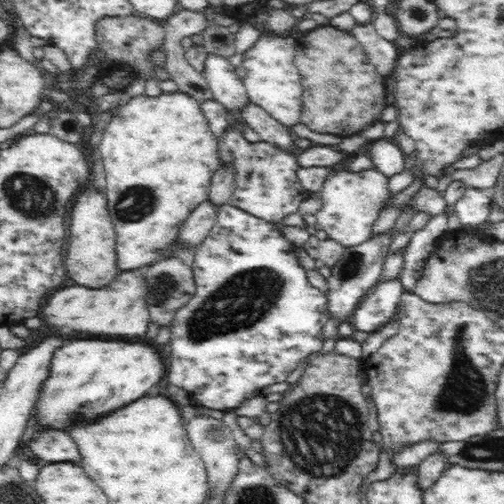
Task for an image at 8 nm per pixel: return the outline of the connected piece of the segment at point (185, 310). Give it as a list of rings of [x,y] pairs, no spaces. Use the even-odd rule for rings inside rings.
[[[221,204],[218,208],[218,216],[215,225],[210,229],[208,236],[197,246],[195,259],[192,262],[192,278],[196,283],[194,296],[189,299],[186,305],[175,313],[170,325],[170,358],[166,358],[166,378],[174,386],[186,390],[189,398],[194,404],[201,405],[212,410],[228,411],[237,407],[244,399],[250,396],[258,396],[260,390],[266,385],[274,382],[285,382],[286,376],[296,369],[299,362],[313,353],[321,350],[324,344],[324,326],[331,317],[327,312],[326,291],[320,290],[310,284],[307,279],[306,268],[298,261],[296,256],[297,246],[290,242],[282,231],[276,227],[276,223],[268,222],[257,216],[252,216],[230,204]]]

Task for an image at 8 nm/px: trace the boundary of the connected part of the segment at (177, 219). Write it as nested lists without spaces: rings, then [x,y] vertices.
[[[180,90],[174,92],[162,91],[156,96],[149,96],[146,93],[140,94],[131,97],[119,109],[118,113],[111,118],[110,123],[105,128],[99,145],[106,174],[105,193],[107,196],[107,205],[112,222],[114,222],[113,225],[116,233],[117,267],[122,271],[128,269],[145,269],[146,266],[150,266],[154,261],[165,258],[166,250],[170,248],[172,241],[179,237],[178,232],[180,232],[182,224],[193,213],[196,206],[202,204],[202,202],[209,198],[211,178],[221,162],[219,157],[220,142],[210,130],[208,119],[200,109],[199,102],[192,95],[188,95],[188,93]]]

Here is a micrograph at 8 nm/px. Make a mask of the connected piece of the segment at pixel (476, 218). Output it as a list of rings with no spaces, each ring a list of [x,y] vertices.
[[[466,187],[464,194],[453,204],[454,216],[459,218],[462,229],[477,227],[482,221],[488,221],[491,211],[492,197],[490,191]]]

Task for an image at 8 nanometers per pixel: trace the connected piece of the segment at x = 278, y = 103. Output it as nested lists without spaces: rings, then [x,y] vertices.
[[[265,31],[243,52],[240,67],[241,81],[248,93],[249,101],[254,102],[256,106],[262,106],[270,117],[288,128],[298,123],[302,116],[301,73],[295,63],[296,42],[294,38],[282,38]]]

